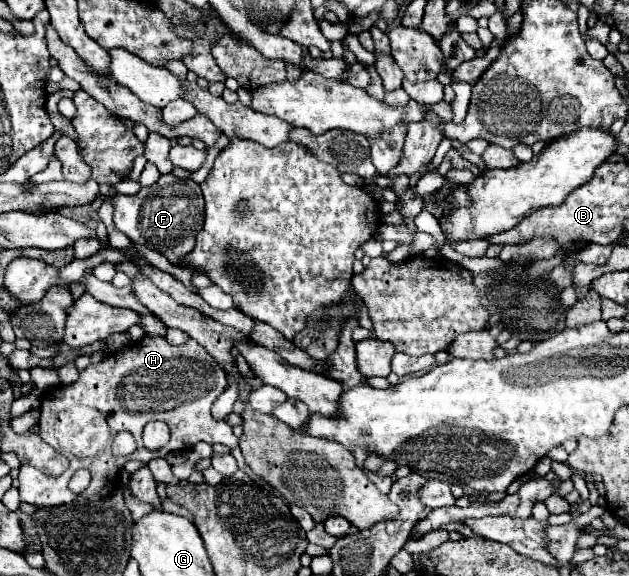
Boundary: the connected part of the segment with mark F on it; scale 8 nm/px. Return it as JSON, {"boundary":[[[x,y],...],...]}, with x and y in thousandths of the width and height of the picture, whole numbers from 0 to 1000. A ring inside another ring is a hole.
{"boundary":[[[273,302],[254,306],[254,313],[235,326],[223,326],[213,340],[178,340],[181,389],[213,424],[226,424],[261,441],[273,458],[296,458],[296,444],[305,438],[312,406],[324,389],[324,344],[308,313],[286,313]]]}

